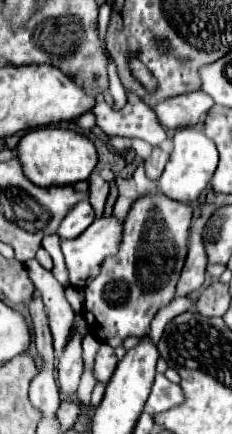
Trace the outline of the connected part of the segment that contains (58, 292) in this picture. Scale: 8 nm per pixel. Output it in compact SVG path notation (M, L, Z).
M30 259L24 265L44 301L50 329L52 329L52 339L54 339L54 351L56 351L56 357L60 357L72 335L70 331L72 331L74 311L64 297L64 287L54 279L52 271L44 269L36 259Z

